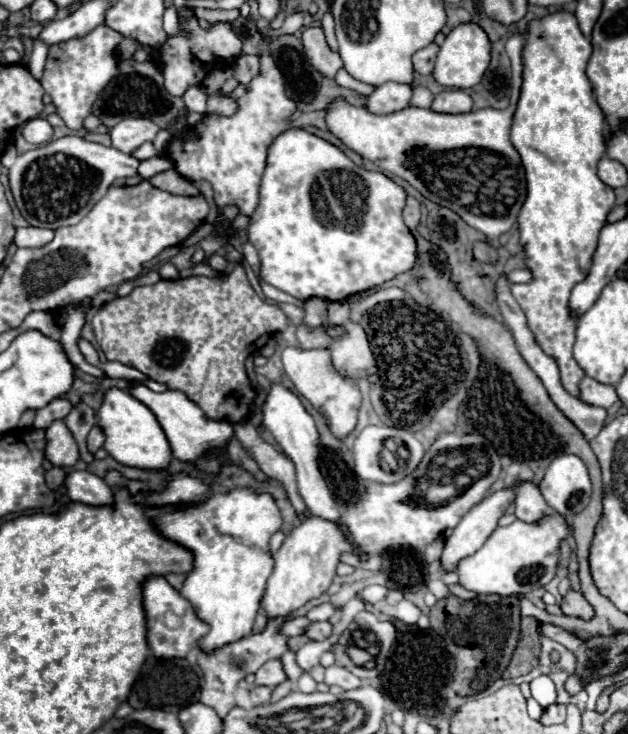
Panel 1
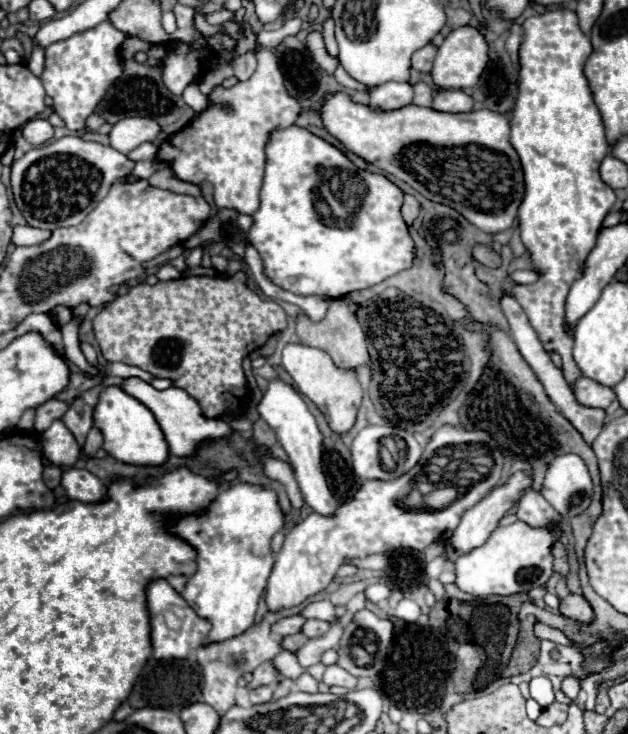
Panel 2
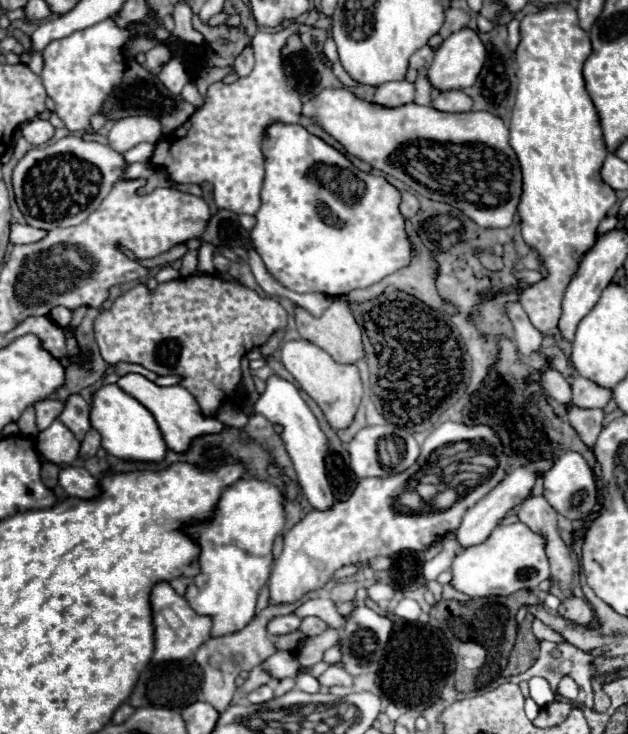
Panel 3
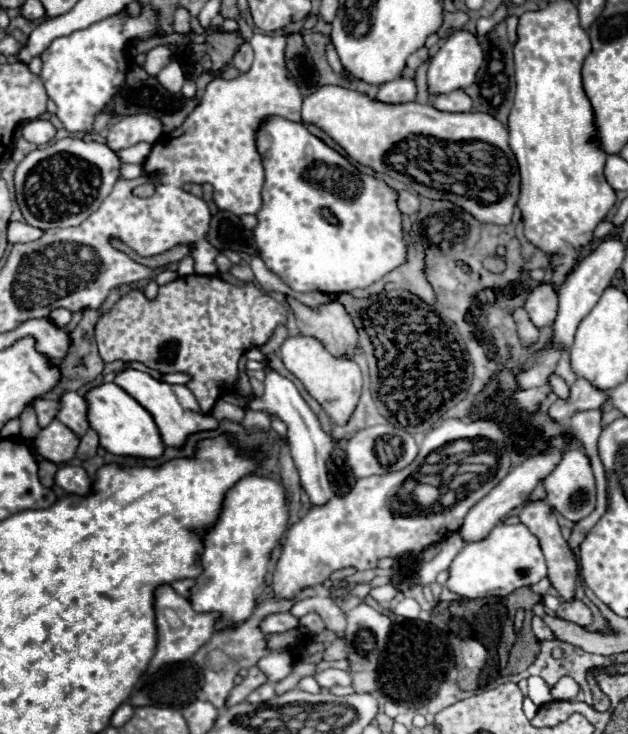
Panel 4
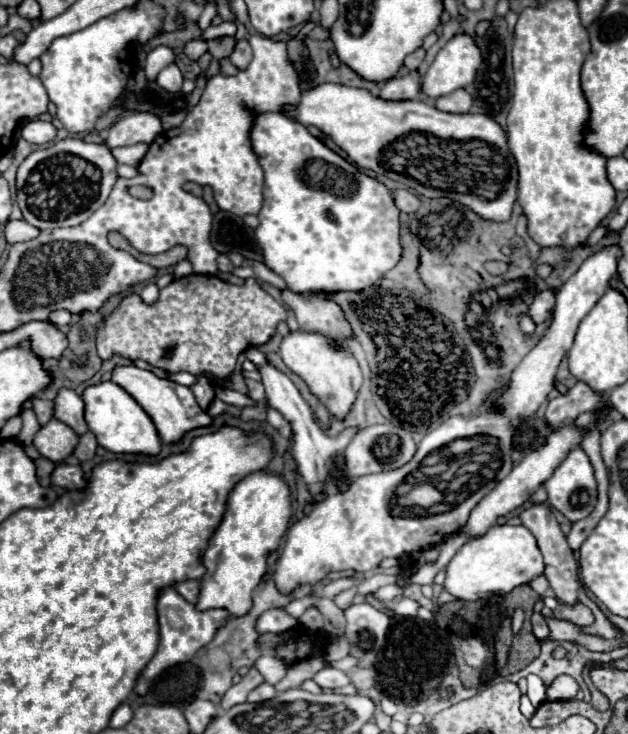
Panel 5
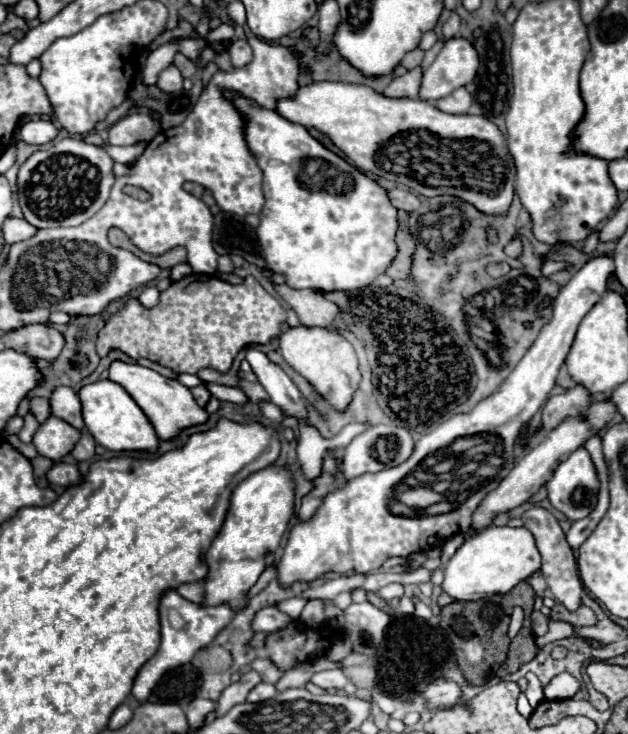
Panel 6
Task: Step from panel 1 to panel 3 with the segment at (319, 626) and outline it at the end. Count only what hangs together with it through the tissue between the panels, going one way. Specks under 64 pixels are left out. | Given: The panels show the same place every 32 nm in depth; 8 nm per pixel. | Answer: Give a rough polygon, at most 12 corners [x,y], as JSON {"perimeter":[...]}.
{"perimeter":[[314,616],[304,618],[300,632],[308,638],[328,630],[328,624]]}

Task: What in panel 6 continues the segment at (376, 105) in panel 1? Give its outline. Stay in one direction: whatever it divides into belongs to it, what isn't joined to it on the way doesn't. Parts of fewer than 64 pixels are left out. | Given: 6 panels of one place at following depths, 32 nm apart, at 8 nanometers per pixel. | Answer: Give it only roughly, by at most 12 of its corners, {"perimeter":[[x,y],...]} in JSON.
{"perimeter":[[422,70],[392,78],[382,94],[418,98]]}

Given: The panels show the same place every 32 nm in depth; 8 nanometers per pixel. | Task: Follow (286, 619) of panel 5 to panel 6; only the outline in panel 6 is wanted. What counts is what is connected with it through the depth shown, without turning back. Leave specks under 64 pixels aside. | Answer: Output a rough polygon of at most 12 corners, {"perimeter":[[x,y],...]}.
{"perimeter":[[272,606],[256,614],[256,632],[276,632],[294,618]]}

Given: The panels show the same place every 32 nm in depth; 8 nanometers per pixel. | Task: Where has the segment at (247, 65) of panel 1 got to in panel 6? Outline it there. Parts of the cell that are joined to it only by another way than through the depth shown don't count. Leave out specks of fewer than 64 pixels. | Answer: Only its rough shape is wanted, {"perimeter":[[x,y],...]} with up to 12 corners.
{"perimeter":[[246,40],[230,46],[230,58],[236,68],[252,60],[252,48]]}

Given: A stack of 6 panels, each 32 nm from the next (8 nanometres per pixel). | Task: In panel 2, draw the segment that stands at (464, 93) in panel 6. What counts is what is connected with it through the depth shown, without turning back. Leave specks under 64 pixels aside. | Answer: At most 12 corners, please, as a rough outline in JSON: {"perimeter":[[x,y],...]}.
{"perimeter":[[440,90],[432,108],[470,112],[472,98],[462,90]]}

